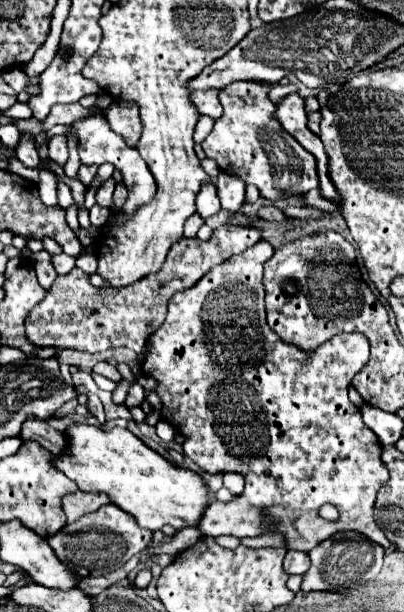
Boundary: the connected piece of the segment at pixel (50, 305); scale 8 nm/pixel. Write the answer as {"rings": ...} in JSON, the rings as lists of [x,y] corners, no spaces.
{"rings":[[[236,224],[216,228],[210,240],[182,238],[178,244],[172,244],[162,268],[156,274],[146,276],[126,288],[118,288],[118,292],[102,292],[102,288],[94,288],[88,282],[88,274],[84,274],[80,268],[72,268],[68,274],[56,276],[42,304],[30,312],[26,318],[26,336],[36,346],[74,348],[90,354],[104,352],[112,346],[124,346],[140,356],[144,352],[146,338],[162,326],[168,300],[174,292],[194,286],[212,266],[244,252],[258,240],[260,230]]]}

